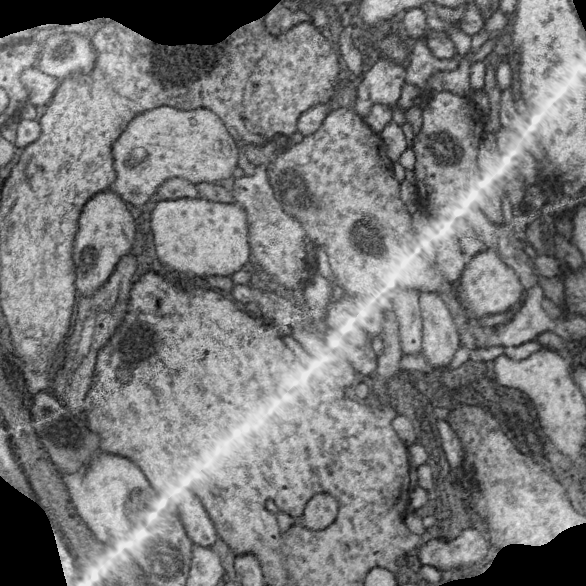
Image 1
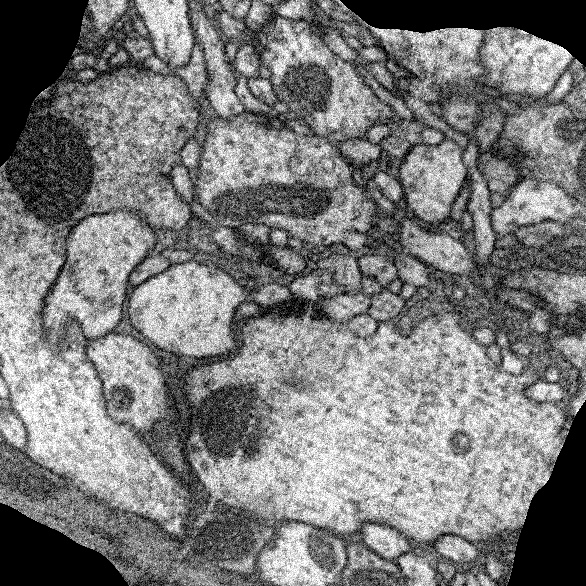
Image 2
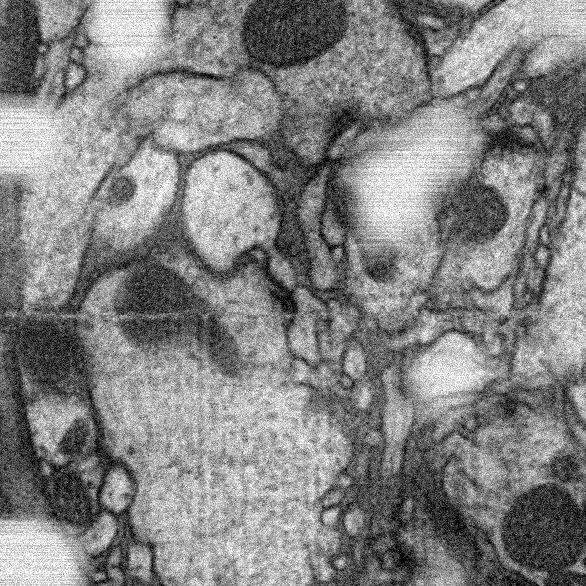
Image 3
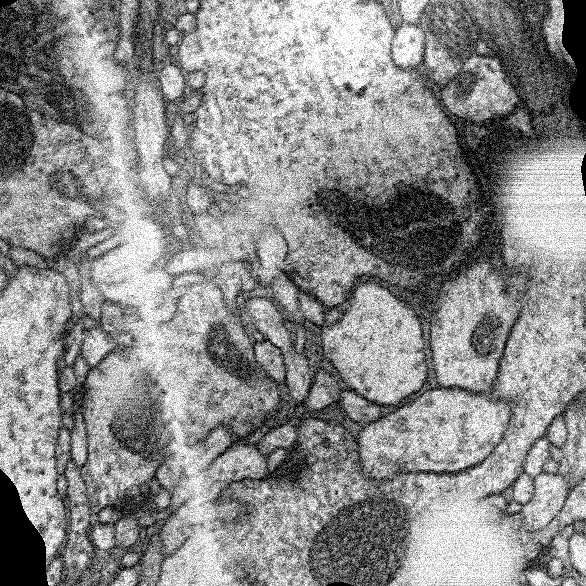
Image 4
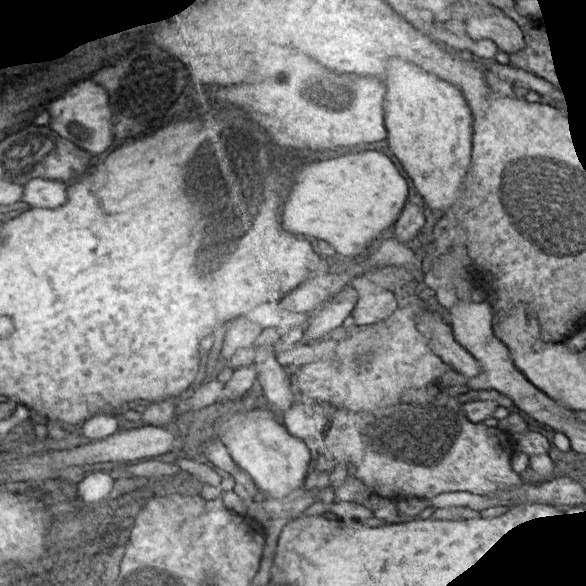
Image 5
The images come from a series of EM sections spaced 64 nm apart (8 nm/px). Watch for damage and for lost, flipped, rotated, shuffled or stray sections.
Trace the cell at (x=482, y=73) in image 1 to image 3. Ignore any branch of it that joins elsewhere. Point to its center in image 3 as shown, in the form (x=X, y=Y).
(x=544, y=123)

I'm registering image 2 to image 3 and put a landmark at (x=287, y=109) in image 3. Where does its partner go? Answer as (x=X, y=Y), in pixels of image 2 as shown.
(x=126, y=215)

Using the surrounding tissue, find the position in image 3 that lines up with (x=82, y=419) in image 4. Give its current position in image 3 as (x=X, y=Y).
(x=530, y=235)

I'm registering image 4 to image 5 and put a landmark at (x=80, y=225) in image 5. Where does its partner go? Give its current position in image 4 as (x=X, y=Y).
(x=373, y=77)

